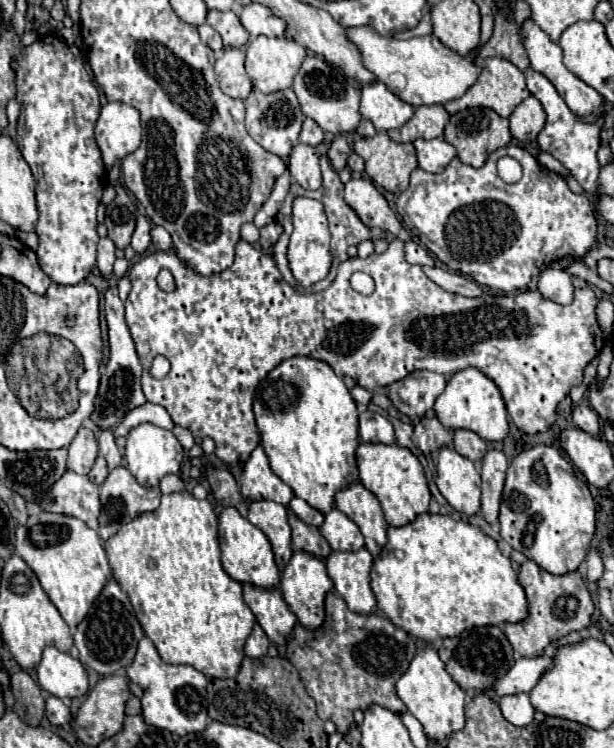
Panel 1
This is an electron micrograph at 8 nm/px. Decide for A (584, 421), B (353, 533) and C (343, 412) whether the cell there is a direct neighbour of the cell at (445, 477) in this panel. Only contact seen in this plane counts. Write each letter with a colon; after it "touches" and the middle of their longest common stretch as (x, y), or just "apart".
A: apart
B: apart
C: apart

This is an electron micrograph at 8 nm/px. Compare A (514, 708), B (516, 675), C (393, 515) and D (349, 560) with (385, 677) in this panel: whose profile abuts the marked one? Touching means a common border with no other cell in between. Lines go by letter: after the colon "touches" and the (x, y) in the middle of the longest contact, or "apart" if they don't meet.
A: apart
B: apart
C: apart
D: touches (348, 606)

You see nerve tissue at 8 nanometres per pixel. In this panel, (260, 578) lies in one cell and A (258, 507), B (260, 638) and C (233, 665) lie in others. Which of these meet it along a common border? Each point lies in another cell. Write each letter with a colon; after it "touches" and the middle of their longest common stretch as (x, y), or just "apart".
A: touches (268, 540)
B: apart
C: touches (220, 553)

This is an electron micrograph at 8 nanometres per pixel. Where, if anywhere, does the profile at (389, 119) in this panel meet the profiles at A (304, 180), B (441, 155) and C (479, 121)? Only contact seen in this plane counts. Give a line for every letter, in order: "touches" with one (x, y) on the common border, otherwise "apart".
A: apart
B: apart
C: apart

